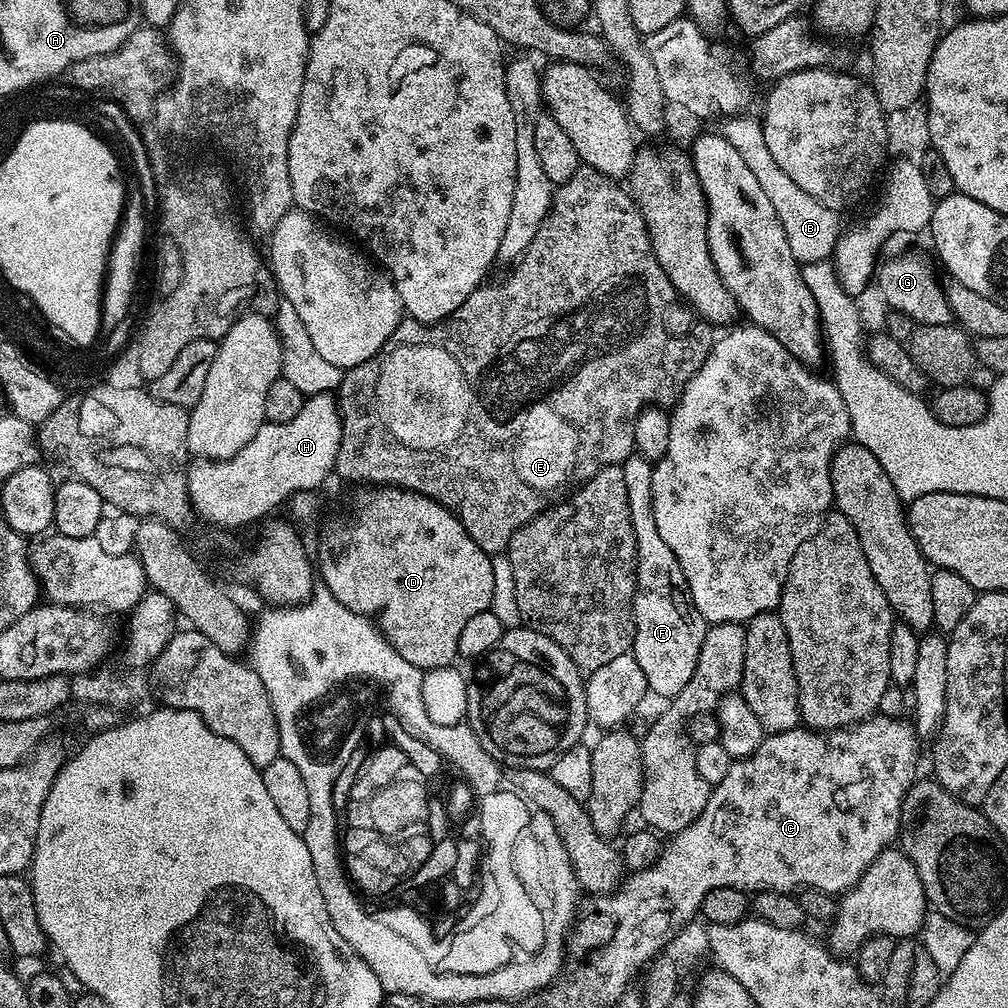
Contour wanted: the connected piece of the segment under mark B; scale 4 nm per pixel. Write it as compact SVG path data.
M749 114L729 116L723 121L722 135L738 154L742 154L746 166L750 166L754 178L762 186L762 191L770 197L770 203L778 213L778 222L782 222L782 230L786 230L786 242L790 242L790 254L801 266L813 264L822 260L828 260L836 251L836 243L842 231L841 213L833 208L822 206L802 186L798 186L788 175L782 171L782 166L770 158L770 149L766 147L764 126L759 119L756 120Z

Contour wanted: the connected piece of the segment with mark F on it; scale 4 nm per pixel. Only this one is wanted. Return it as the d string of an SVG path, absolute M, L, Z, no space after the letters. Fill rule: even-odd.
M639 454L629 456L622 465L622 482L626 482L626 494L628 495L628 505L630 506L630 522L632 523L634 538L636 539L636 593L634 594L634 602L632 603L632 613L636 619L636 637L632 643L631 655L635 656L638 666L642 666L642 674L646 674L649 693L653 697L656 695L664 696L663 698L671 698L678 694L678 690L682 690L682 686L686 686L686 682L690 682L690 674L694 674L694 670L698 666L698 650L702 650L702 638L710 625L708 621L702 618L702 614L694 606L692 596L688 592L688 583L682 574L682 570L678 566L678 558L674 558L674 552L670 550L670 546L666 546L666 542L662 542L662 534L658 534L658 526L654 523L654 510L652 509L653 467L653 461Z

